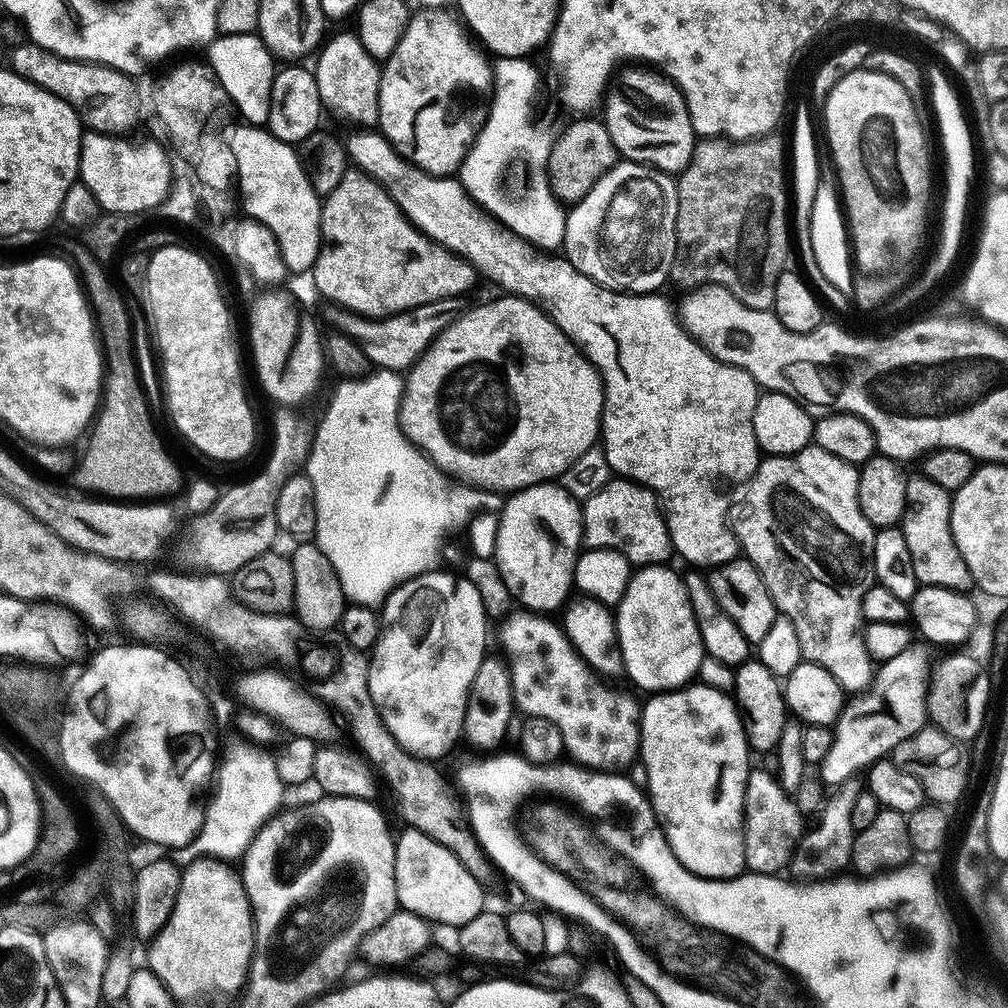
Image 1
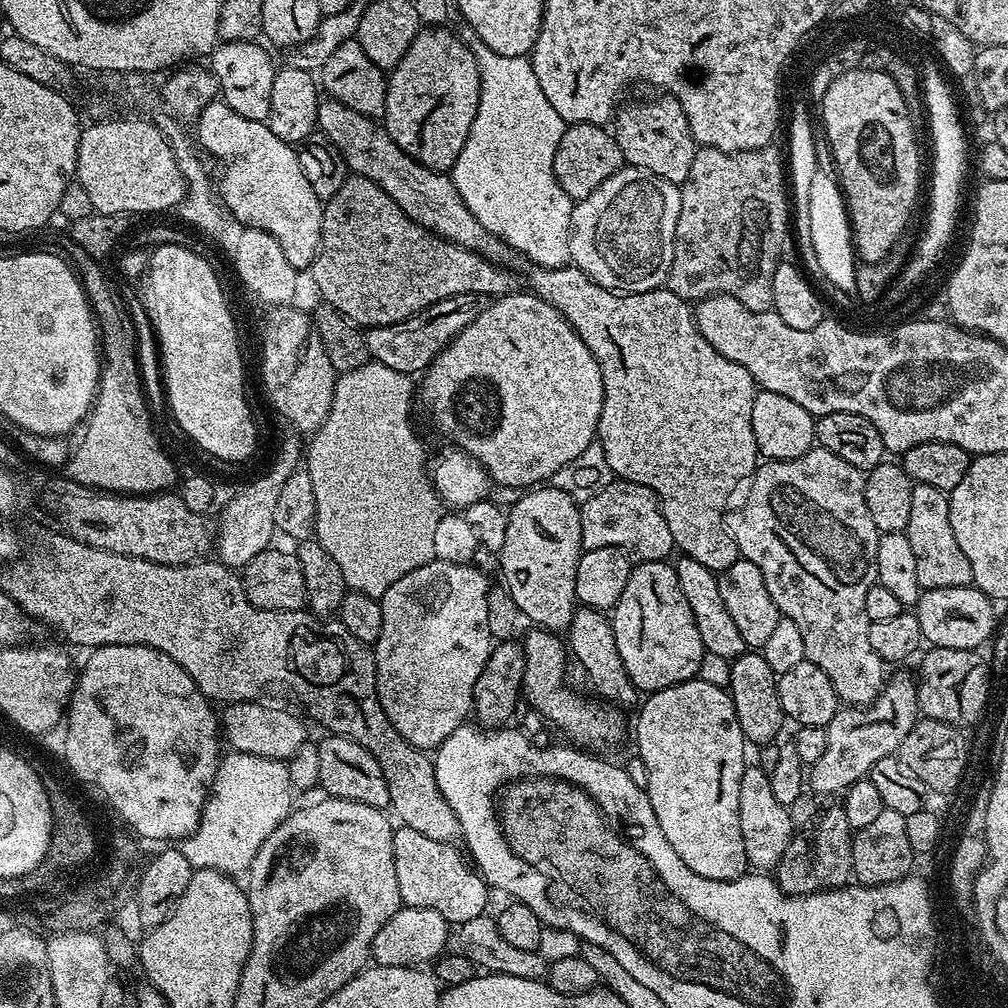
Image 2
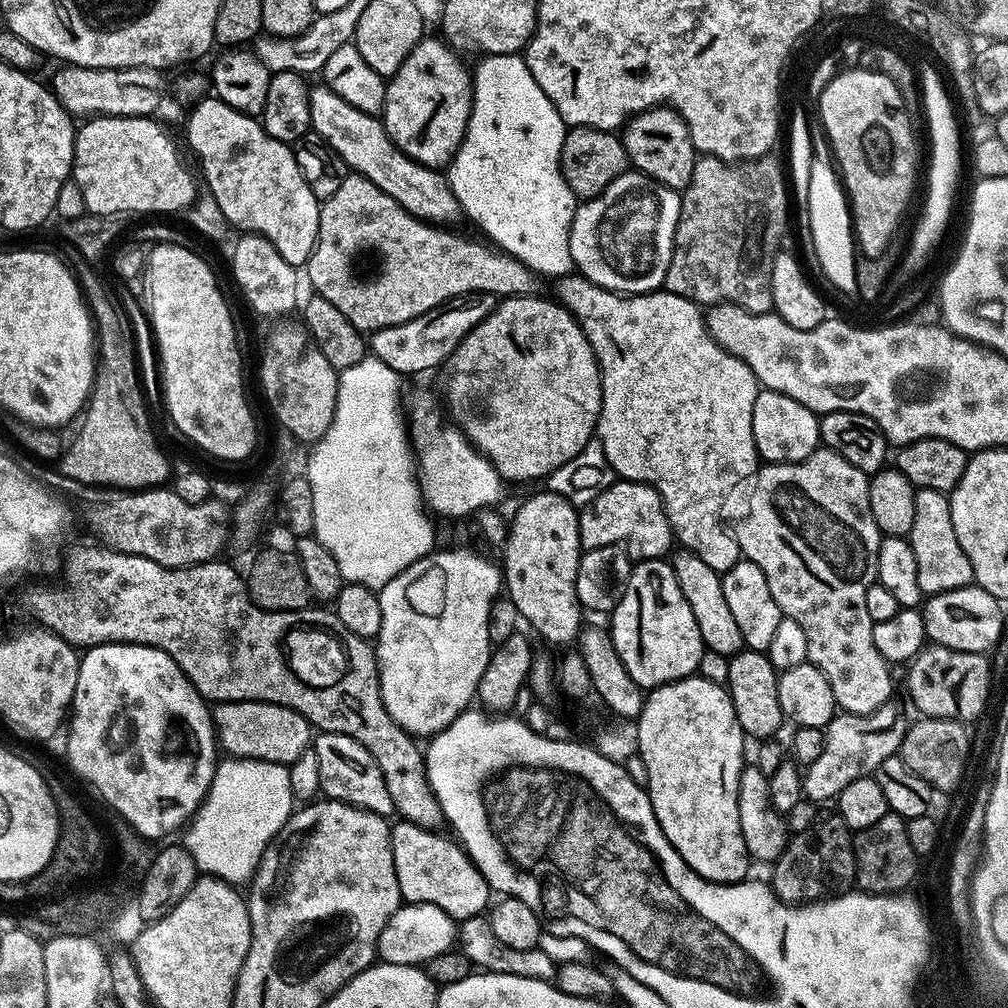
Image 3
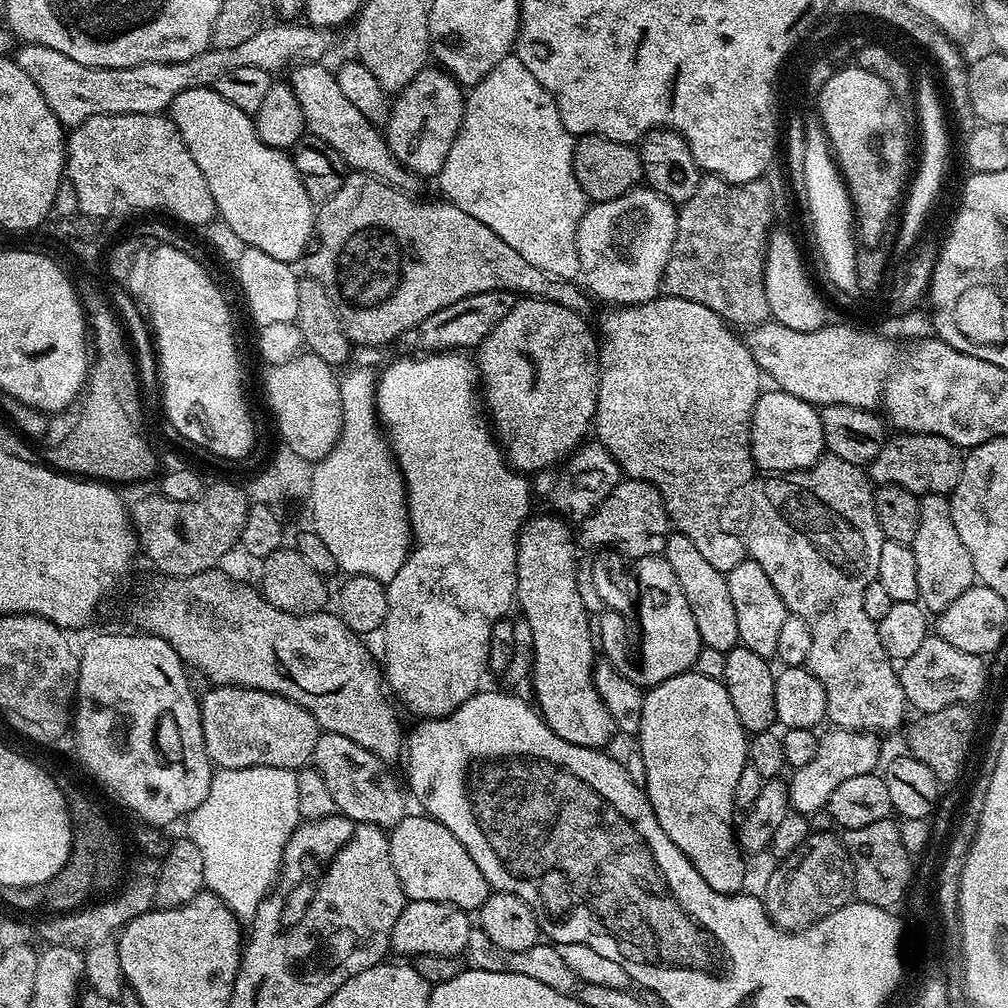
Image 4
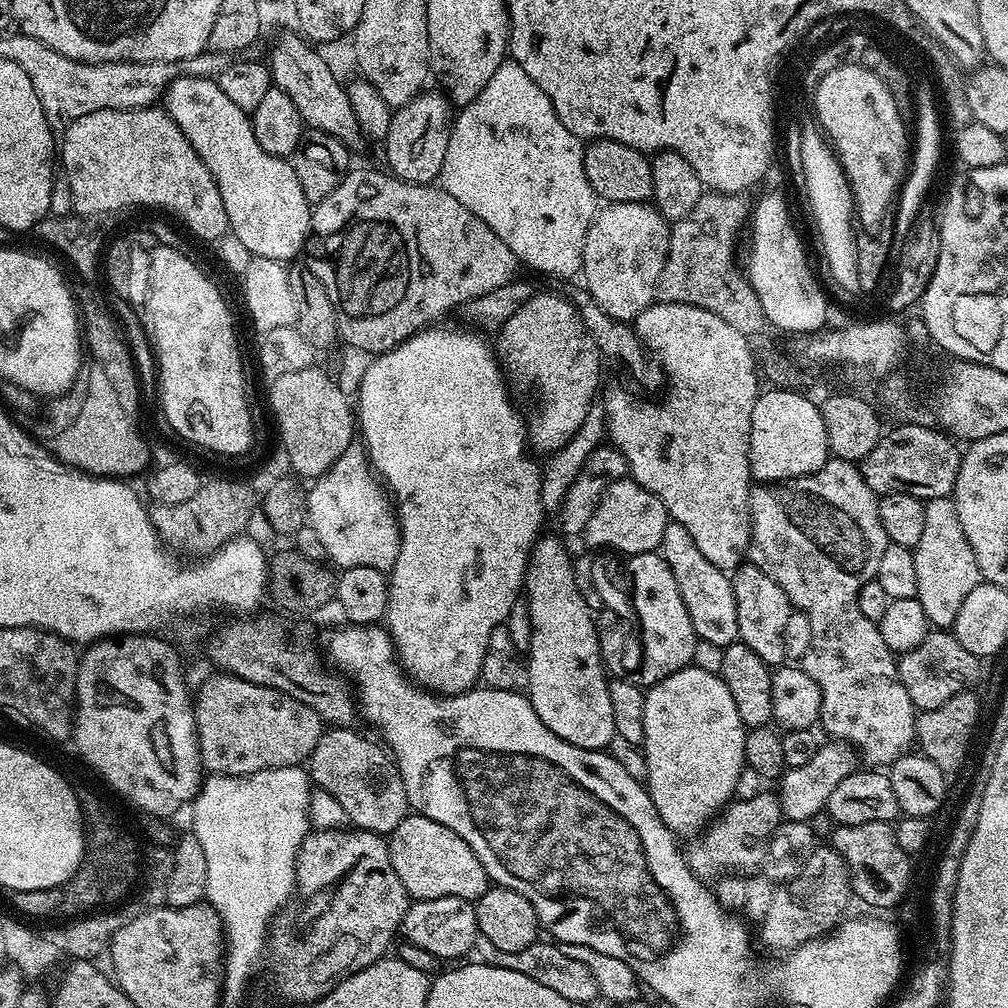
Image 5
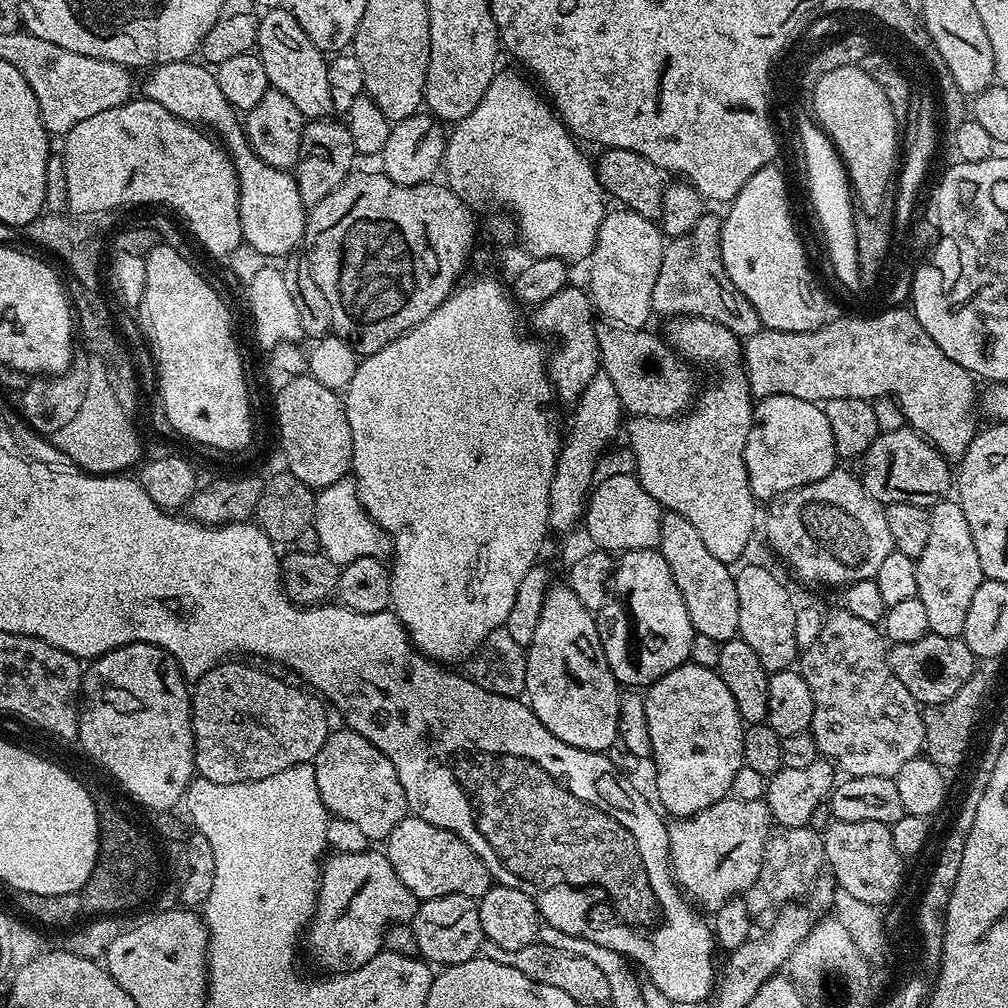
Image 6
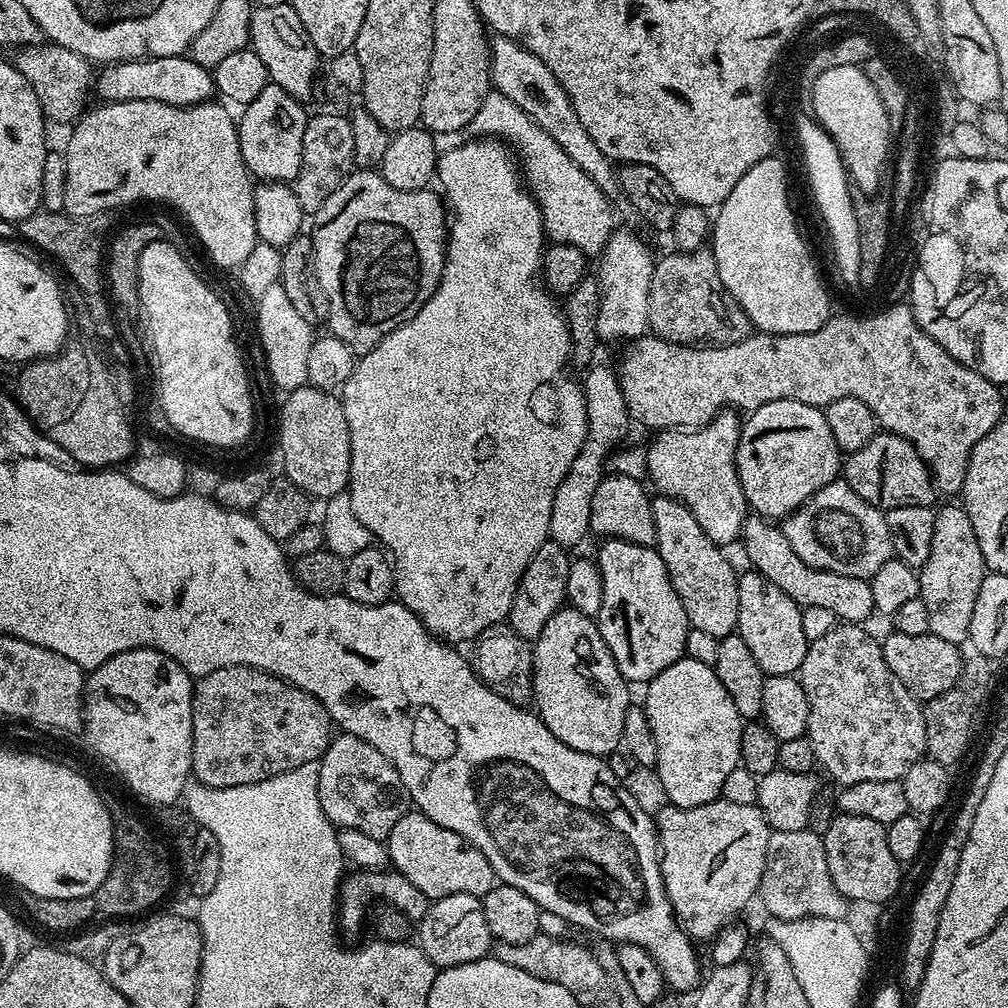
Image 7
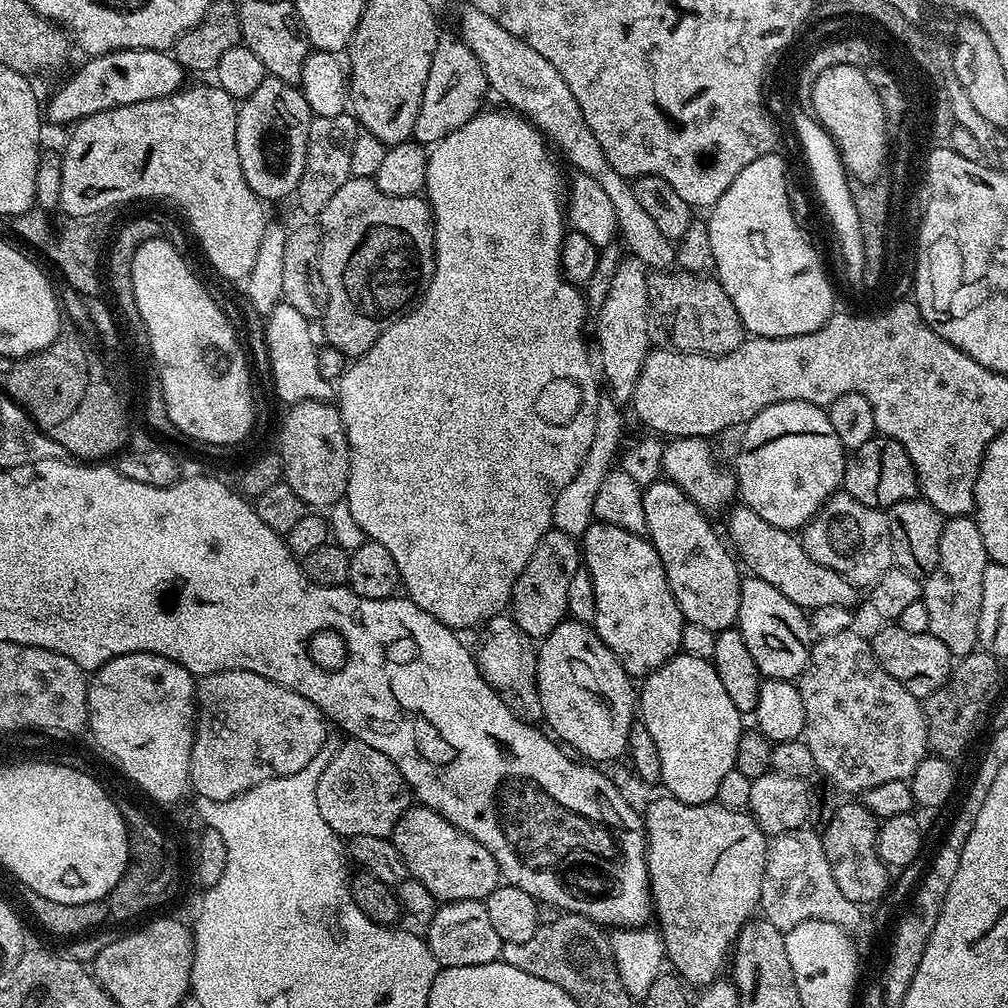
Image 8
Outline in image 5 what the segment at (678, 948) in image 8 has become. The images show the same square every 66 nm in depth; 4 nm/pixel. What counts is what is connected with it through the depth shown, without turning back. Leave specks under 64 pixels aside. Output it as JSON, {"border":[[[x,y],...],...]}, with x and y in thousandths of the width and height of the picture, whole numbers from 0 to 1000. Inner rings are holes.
{"border":[[[759,784],[739,794],[727,793],[697,825],[678,838],[679,854],[683,862],[699,875],[709,875],[720,869],[737,870],[738,865],[749,861],[751,864],[757,858],[760,839],[775,816],[774,792],[769,785]]]}

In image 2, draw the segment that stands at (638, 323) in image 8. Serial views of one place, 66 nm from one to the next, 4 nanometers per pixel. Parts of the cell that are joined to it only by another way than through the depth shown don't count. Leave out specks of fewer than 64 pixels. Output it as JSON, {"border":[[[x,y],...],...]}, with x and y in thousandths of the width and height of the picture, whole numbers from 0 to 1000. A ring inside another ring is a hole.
{"border":[[[620,165],[567,208],[565,258],[598,286],[616,292],[646,290],[662,279],[669,256],[675,188],[640,167]]]}

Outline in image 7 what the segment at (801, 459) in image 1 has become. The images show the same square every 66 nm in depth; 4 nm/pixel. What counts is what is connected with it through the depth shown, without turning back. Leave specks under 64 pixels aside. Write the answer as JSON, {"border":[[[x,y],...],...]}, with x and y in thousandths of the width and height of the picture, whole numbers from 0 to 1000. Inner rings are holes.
{"border":[[[833,474],[815,482],[796,503],[785,508],[777,517],[776,527],[780,538],[788,542],[788,550],[802,563],[823,565],[827,569],[864,573],[875,558],[887,552],[878,509],[851,494]],[[840,617],[830,618],[828,623],[815,629],[815,633],[803,638],[792,668],[804,700],[800,729],[804,740],[808,740],[810,757],[814,763],[817,761],[833,780],[851,776],[896,775],[899,764],[919,750],[919,716],[914,695],[905,690],[891,673],[887,673],[887,665],[879,661],[874,636],[857,625]]]}

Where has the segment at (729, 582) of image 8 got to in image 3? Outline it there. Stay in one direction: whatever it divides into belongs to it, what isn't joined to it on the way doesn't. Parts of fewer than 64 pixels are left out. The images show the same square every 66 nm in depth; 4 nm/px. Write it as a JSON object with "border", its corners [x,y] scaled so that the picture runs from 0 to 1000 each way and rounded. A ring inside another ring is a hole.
{"border":[[[678,542],[666,549],[665,559],[677,589],[681,589],[681,597],[685,597],[685,605],[688,609],[688,617],[692,617],[692,629],[696,629],[699,644],[723,653],[729,651],[738,643],[738,634],[736,625],[732,625],[730,614],[726,612],[724,600],[720,597],[720,589],[716,589],[715,568],[704,565],[704,562],[700,562],[692,550]]]}

